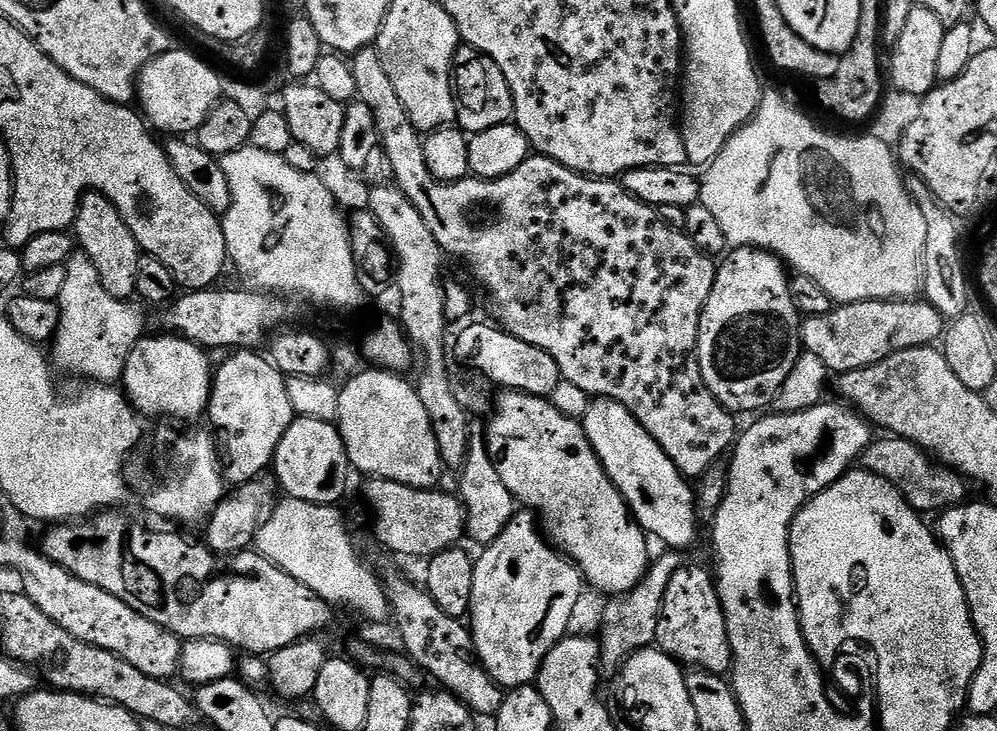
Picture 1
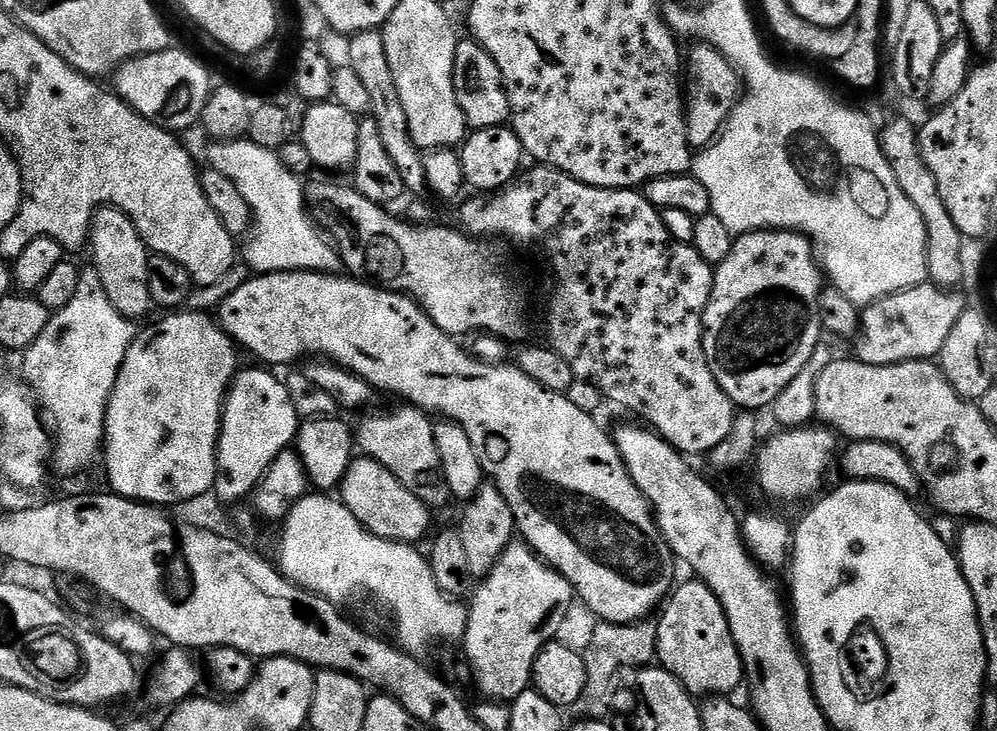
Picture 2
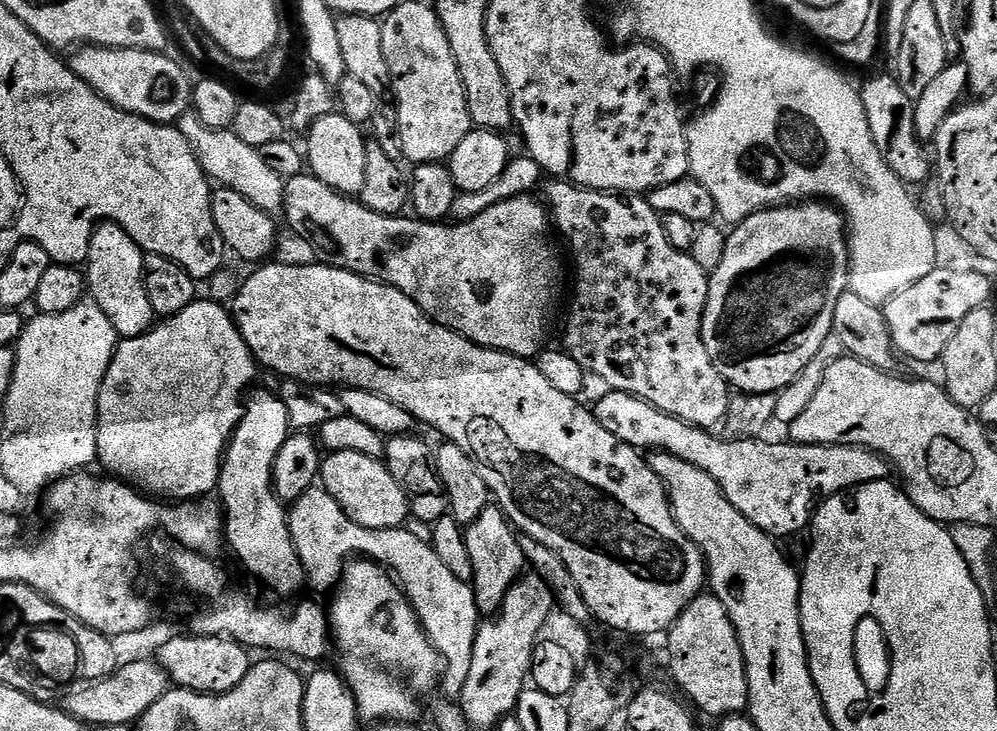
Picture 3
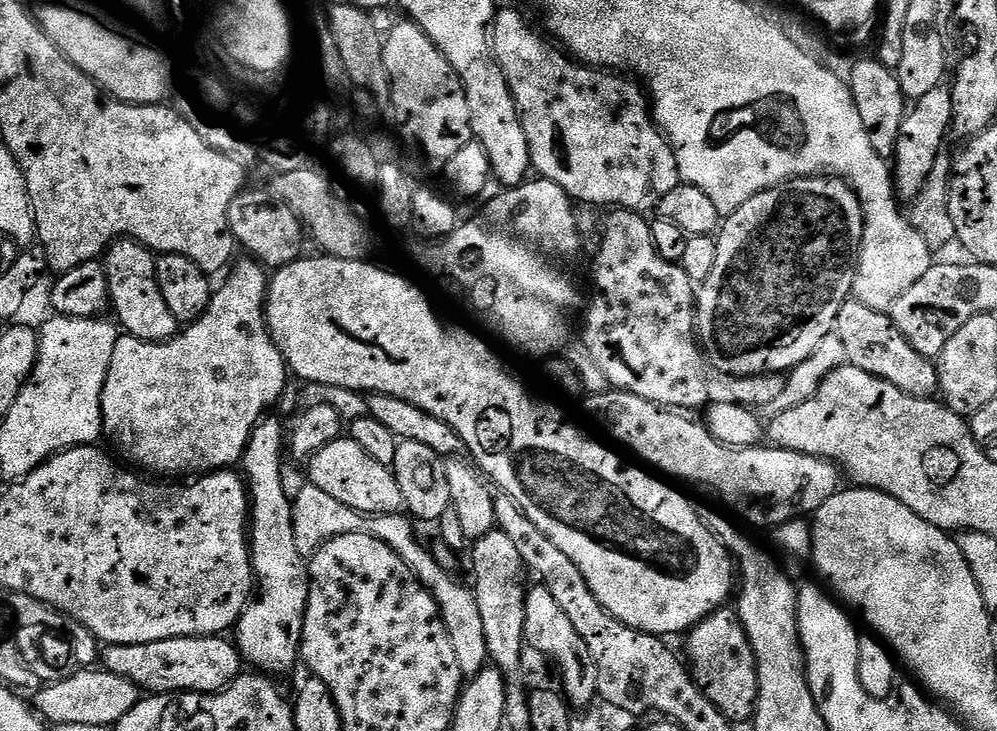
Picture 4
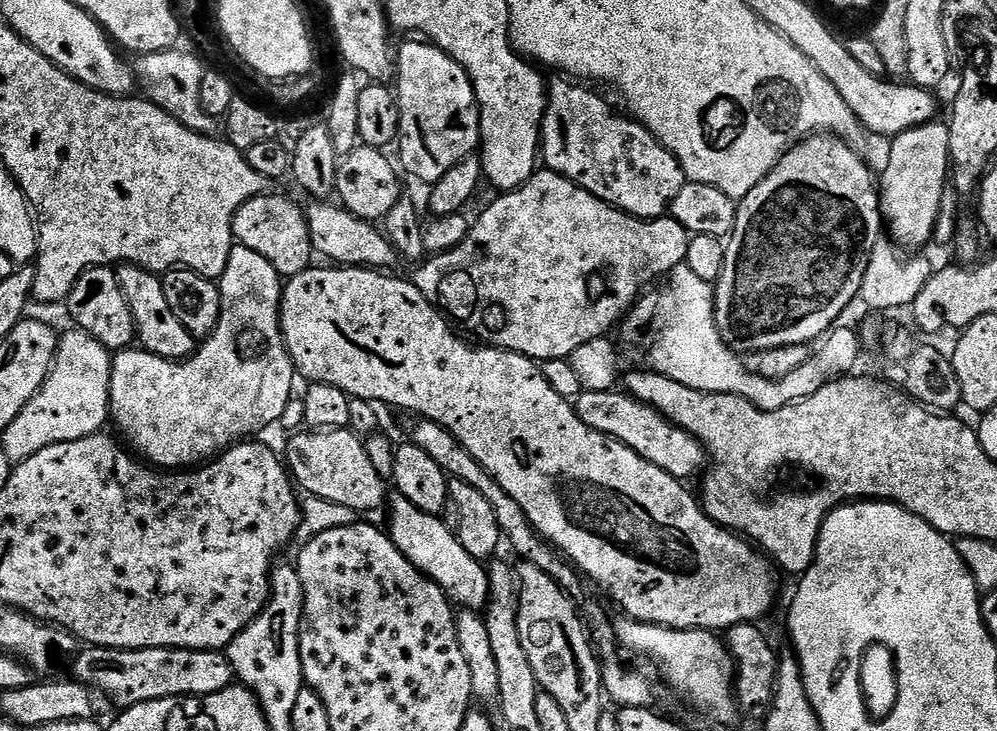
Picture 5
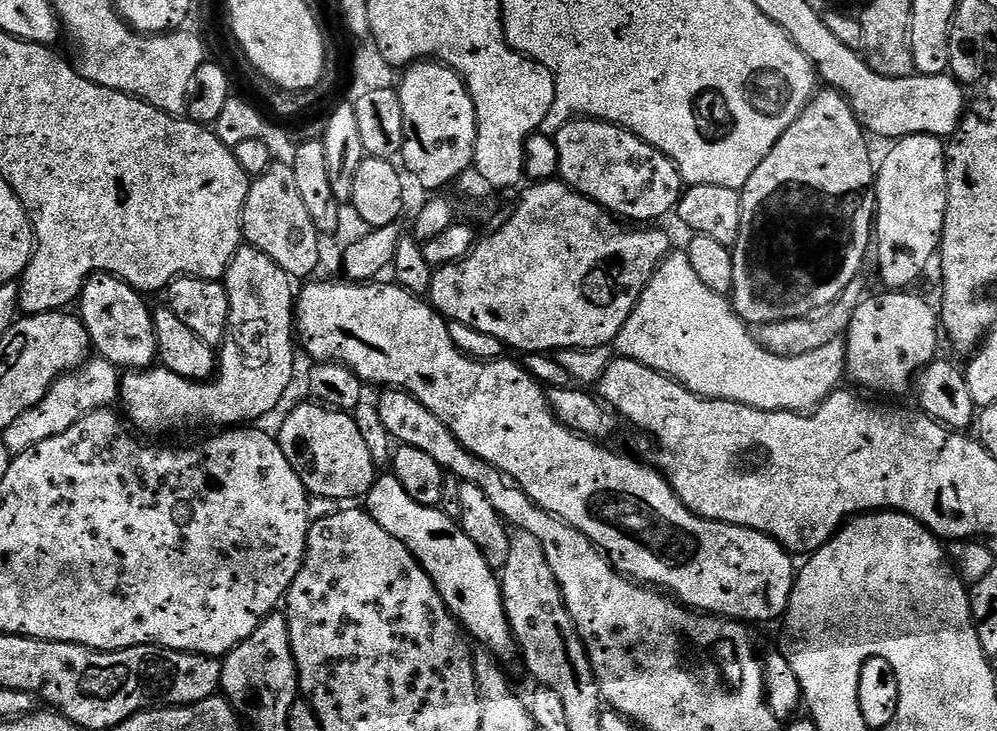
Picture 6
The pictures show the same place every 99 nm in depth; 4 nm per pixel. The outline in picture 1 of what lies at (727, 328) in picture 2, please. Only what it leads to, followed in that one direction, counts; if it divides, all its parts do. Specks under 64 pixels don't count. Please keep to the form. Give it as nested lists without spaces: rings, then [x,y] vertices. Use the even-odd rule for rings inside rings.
[[[754,247],[732,248],[719,261],[716,269],[710,298],[706,298],[706,306],[702,310],[696,353],[702,378],[710,394],[714,394],[719,404],[733,414],[759,413],[764,410],[759,408],[764,408],[767,404],[768,407],[775,405],[782,382],[786,382],[790,370],[794,370],[794,362],[798,362],[800,357],[802,313],[792,297],[789,273],[784,273],[784,270],[786,271],[786,264],[779,256]]]

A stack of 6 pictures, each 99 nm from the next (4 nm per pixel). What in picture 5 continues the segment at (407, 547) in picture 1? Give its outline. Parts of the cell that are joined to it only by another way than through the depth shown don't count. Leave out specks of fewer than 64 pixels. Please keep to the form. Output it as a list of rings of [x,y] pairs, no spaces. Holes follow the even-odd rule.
[[[348,428],[303,431],[289,442],[286,464],[293,481],[301,489],[304,487],[308,496],[338,502],[358,514],[385,503],[385,477],[374,470],[374,462],[370,462],[370,454],[364,449],[364,440],[357,433]]]

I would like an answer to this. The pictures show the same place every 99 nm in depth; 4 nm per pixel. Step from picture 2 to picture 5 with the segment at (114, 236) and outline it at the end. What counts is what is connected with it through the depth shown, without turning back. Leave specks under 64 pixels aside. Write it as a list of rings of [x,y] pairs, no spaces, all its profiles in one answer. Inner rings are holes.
[[[122,264],[115,269],[116,280],[124,291],[126,302],[134,314],[136,340],[143,351],[167,360],[187,360],[198,347],[197,337],[191,336],[178,322],[178,318],[170,311],[166,303],[163,279],[155,272],[148,272],[137,264]]]

